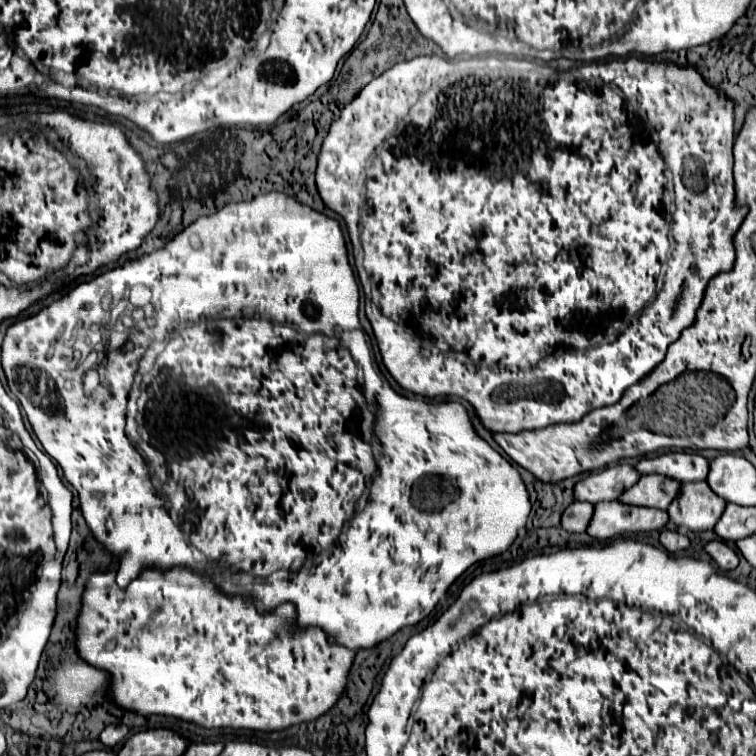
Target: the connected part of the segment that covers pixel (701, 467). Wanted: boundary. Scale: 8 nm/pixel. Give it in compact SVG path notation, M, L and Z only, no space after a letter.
M672 450L654 458L644 458L634 468L638 474L662 474L684 484L706 480L708 460L696 452Z

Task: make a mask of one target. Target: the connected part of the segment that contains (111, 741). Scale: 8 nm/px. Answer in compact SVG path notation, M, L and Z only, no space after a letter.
M112 724L112 726L106 726L106 728L102 730L100 742L102 742L104 746L112 748L112 746L120 744L126 736L128 736L128 726L124 726L124 724Z

